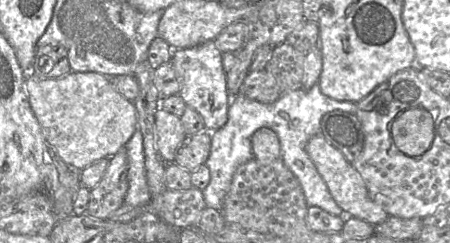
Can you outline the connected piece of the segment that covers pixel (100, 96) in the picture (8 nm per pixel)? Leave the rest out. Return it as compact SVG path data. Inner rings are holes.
M70 70L56 79L31 75L25 79L25 86L46 143L72 169L82 170L103 158L110 159L137 129L134 103L116 90L111 77Z

